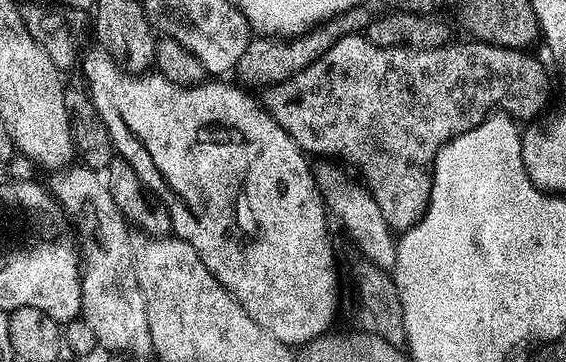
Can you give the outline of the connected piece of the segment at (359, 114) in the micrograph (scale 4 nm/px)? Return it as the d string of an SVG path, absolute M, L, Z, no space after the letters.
M361 34L344 36L339 38L339 42L335 42L335 46L331 46L331 50L327 50L327 54L323 54L315 62L311 62L311 66L299 70L289 80L284 80L281 84L268 85L264 89L265 100L263 99L263 107L272 120L279 122L279 126L283 126L283 130L289 132L289 137L301 147L302 152L306 154L314 152L317 156L342 156L345 160L354 160L355 163L362 164L369 171L368 191L372 192L379 210L383 210L383 218L387 218L390 229L394 233L400 234L411 226L415 226L418 220L421 219L422 214L425 213L429 205L429 194L433 185L431 175L433 160L437 156L437 151L448 140L453 140L467 130L478 128L484 122L486 116L497 109L512 116L518 122L532 121L537 118L541 111L543 111L542 113L546 111L545 103L549 100L549 76L545 73L544 66L535 57L527 56L528 53L523 50L500 48L494 44L482 44L480 42L468 42L469 44L453 43L446 43L443 48L419 48L414 50L411 48L375 46Z

